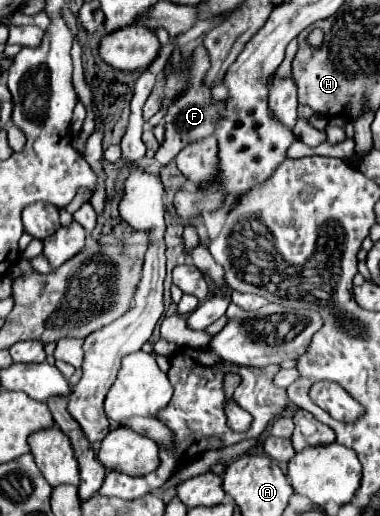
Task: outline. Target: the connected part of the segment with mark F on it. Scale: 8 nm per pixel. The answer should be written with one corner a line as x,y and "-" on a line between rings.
199,45
193,51
193,65
191,65
191,77
189,77
189,89
167,109
165,121
167,121
167,131
165,131
165,141
159,147
159,151
155,153
157,163
165,165
169,161
175,159
175,155
179,153
179,149
183,149
187,143
207,137
213,133
215,129
215,119
217,119
217,109
221,103
211,103
211,93
209,89
201,87
201,79
205,75
205,71
209,69
209,57
207,51
203,49
203,45

